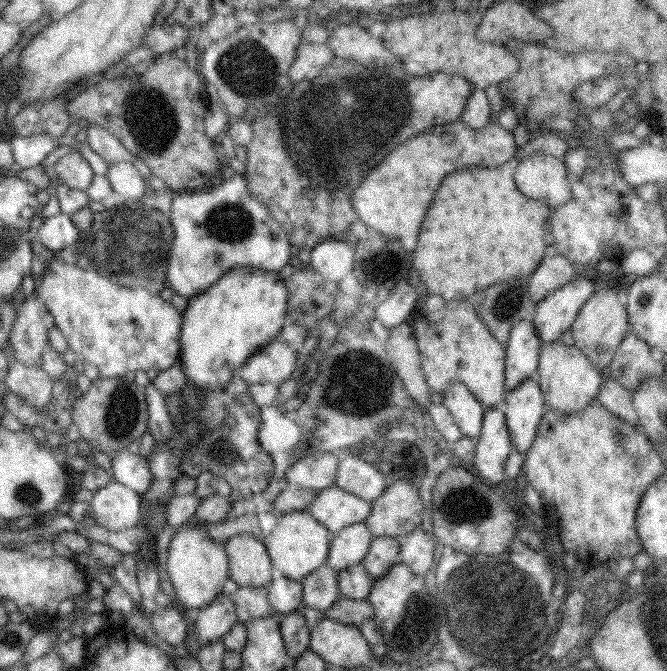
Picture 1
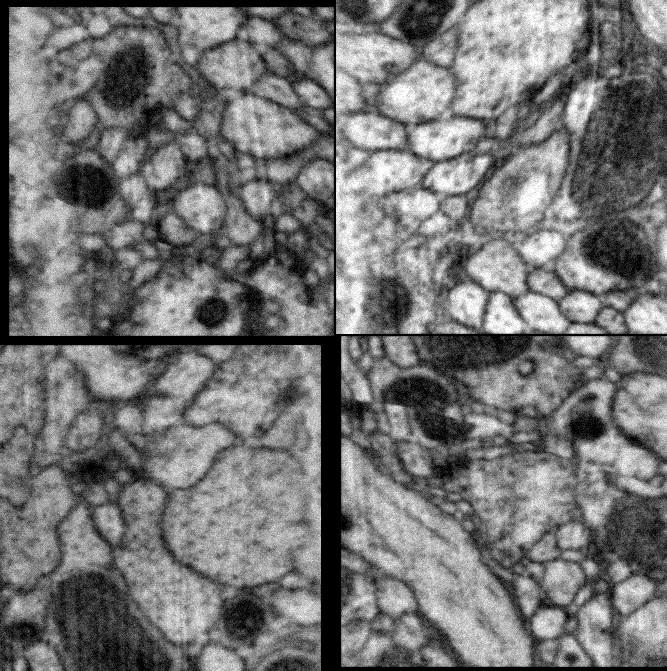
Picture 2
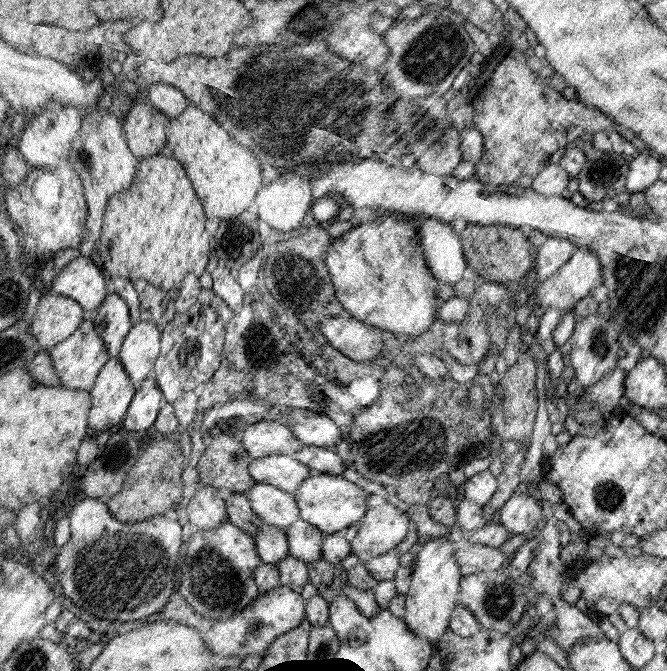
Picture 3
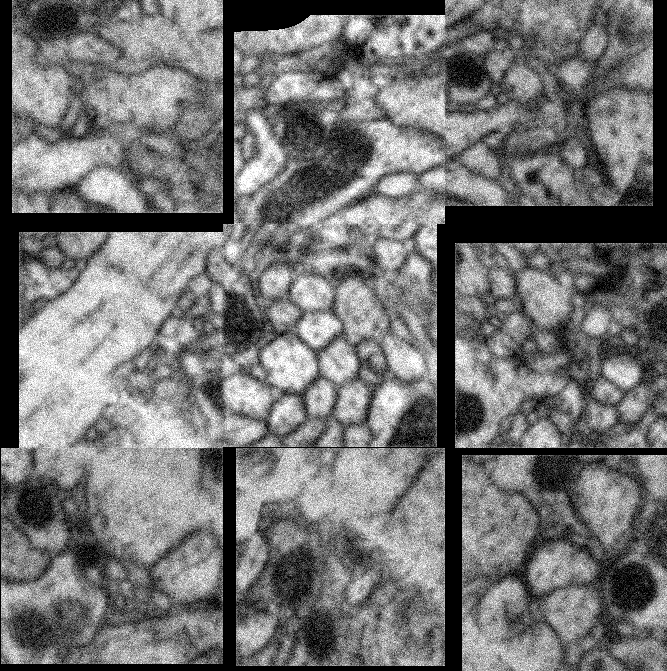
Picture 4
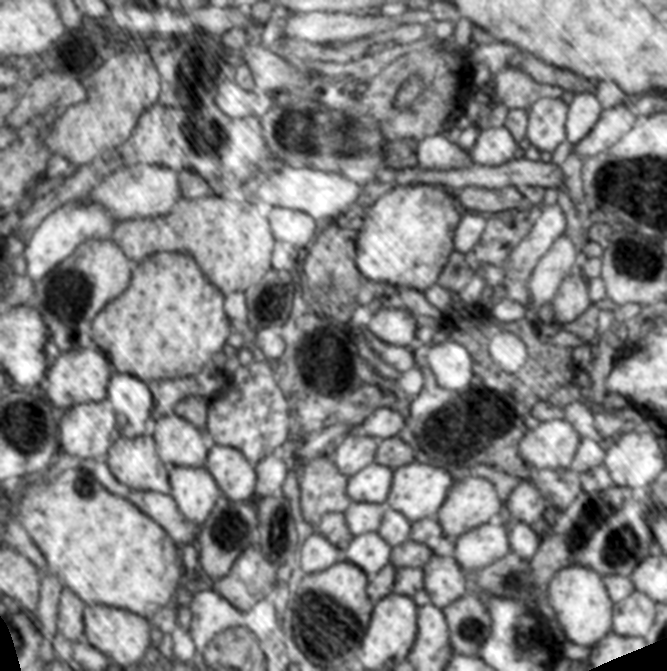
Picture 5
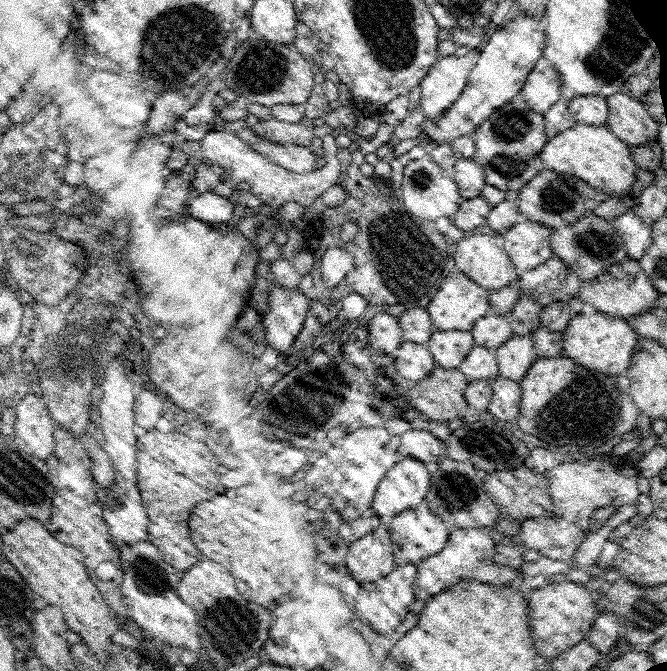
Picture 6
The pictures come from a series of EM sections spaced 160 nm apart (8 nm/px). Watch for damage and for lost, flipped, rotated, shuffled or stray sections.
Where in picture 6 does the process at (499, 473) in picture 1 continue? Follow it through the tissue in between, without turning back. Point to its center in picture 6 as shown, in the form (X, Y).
(404, 485)

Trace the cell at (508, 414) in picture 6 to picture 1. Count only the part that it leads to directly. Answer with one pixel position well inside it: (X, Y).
(418, 551)

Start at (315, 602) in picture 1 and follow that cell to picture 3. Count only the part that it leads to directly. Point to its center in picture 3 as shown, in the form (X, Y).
(305, 541)

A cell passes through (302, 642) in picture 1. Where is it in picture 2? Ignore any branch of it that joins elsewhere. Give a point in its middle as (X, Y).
(310, 31)

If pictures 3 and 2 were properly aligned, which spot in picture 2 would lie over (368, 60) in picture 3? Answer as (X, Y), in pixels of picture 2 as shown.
(415, 350)

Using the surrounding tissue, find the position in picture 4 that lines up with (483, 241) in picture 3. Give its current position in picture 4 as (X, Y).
(550, 132)

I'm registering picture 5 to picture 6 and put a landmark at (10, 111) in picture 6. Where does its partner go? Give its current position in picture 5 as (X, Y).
(558, 59)

